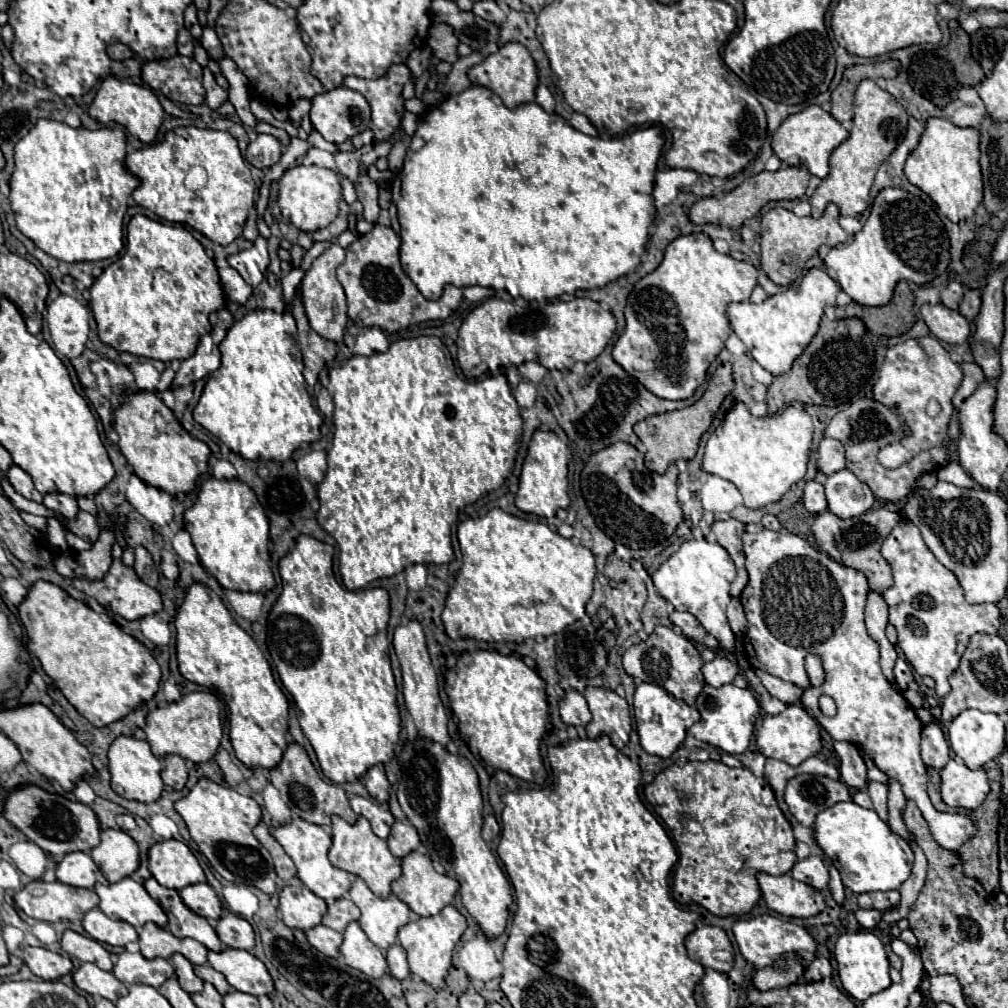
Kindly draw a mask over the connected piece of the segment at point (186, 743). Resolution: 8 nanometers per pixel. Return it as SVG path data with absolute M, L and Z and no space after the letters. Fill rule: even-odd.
M195 691L147 715L147 727L145 727L147 741L155 757L165 757L173 753L193 763L205 763L217 753L219 741L223 737L223 717L225 717L225 705L213 693Z

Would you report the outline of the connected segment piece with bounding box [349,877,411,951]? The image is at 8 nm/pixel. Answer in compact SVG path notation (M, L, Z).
M359 877L349 889L349 897L361 909L359 925L367 933L369 941L381 951L393 947L397 943L399 929L411 921L411 909L395 895L379 899Z

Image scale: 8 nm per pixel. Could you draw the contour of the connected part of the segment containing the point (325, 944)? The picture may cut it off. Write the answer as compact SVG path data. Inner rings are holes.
M317 925L317 927L309 929L309 931L305 931L305 935L307 935L307 941L315 949L319 949L321 953L325 953L327 957L333 957L333 959L341 957L341 951L339 951L339 947L343 943L343 935L341 933L329 929L325 925Z

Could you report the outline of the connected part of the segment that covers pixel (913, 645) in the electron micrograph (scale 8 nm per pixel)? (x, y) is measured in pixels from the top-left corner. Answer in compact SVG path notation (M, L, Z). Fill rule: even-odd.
M901 519L891 531L881 545L881 555L891 563L895 579L893 587L883 593L883 599L889 605L889 623L895 625L899 635L897 645L919 675L935 679L935 693L943 699L951 689L947 679L959 667L969 637L979 631L999 631L999 607L995 603L967 603L957 577L929 553L919 529L909 519Z

